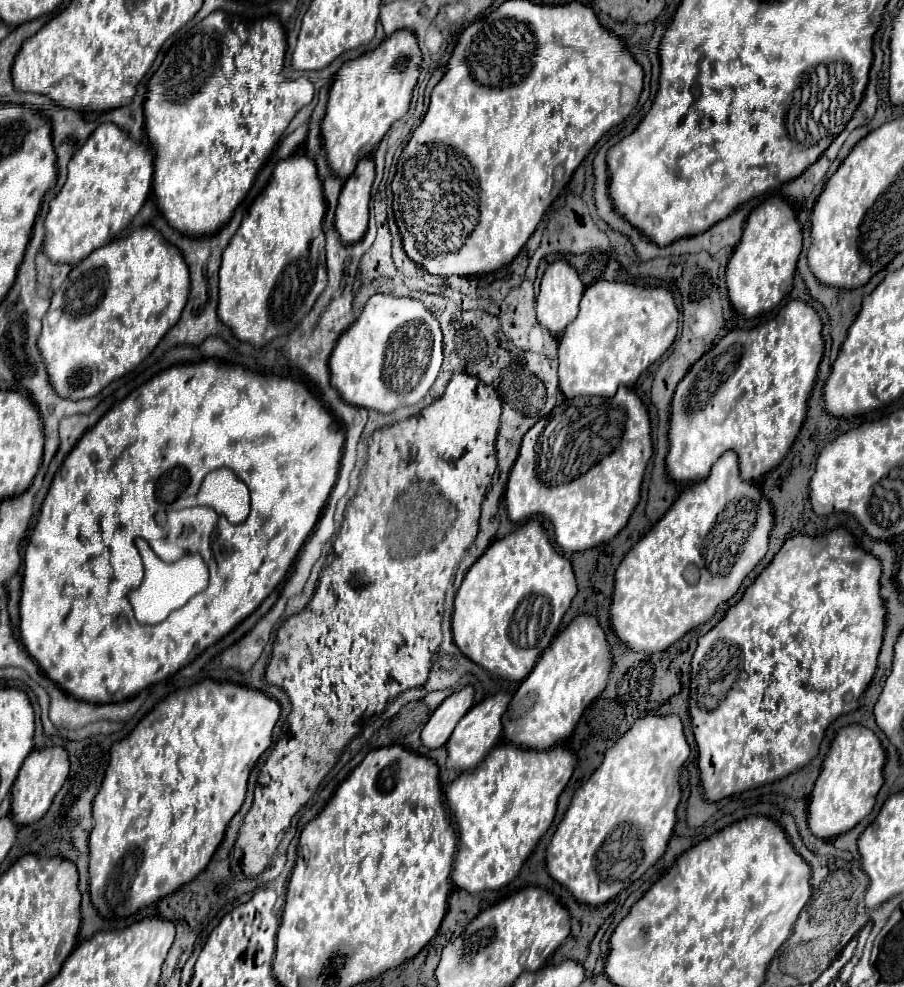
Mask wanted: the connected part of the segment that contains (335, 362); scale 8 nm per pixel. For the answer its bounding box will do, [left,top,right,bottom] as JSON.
[329,294,443,414]

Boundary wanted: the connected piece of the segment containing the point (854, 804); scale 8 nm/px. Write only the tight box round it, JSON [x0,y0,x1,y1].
[809,724,885,838]

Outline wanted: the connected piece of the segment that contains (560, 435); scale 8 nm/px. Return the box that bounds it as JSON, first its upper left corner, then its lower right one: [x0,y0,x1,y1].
[505,386,651,552]

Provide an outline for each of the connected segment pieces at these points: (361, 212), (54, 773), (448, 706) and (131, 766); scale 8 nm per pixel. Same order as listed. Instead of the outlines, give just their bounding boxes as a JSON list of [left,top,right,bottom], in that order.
[[335,158,375,244],[11,746,69,826],[421,686,473,748],[89,679,281,916]]

